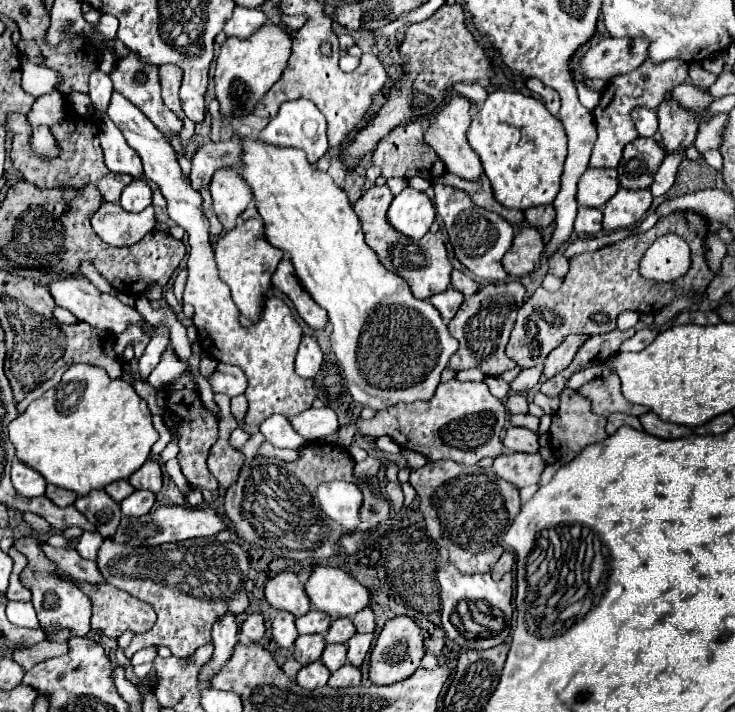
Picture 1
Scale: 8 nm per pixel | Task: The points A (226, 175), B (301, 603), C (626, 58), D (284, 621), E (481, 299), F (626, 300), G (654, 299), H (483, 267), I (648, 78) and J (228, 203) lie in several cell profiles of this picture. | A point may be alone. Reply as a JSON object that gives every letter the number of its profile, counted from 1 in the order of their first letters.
{"A":1,"B":2,"C":3,"D":4,"E":5,"F":6,"G":6,"H":7,"I":8,"J":1}

